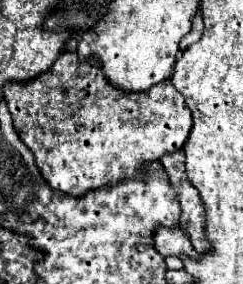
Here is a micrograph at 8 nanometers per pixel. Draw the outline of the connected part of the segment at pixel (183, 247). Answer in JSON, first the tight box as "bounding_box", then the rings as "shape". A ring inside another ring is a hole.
{"bounding_box":[153,224,197,258],"shape":[[[179,224],[173,228],[159,226],[153,234],[153,240],[155,240],[155,248],[161,256],[189,254],[191,258],[197,258],[197,252],[195,252],[189,236],[183,232],[183,228]]]}

